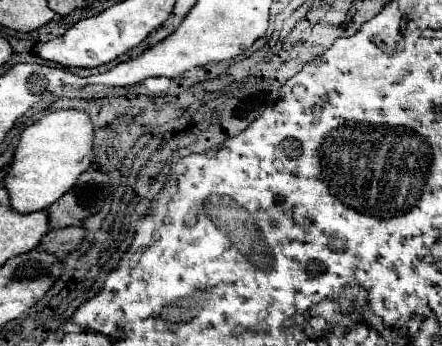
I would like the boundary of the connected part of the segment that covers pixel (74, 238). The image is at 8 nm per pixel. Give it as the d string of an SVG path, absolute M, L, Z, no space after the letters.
M72 225L72 227L64 227L64 229L50 229L42 243L40 249L46 249L54 255L64 255L64 253L72 253L84 239L84 227L80 225Z

